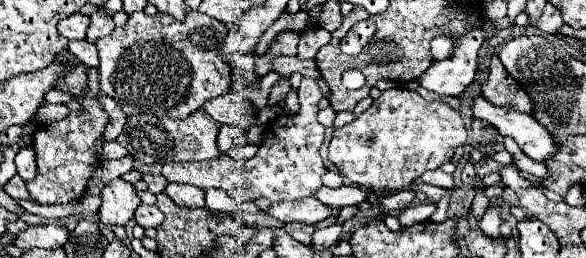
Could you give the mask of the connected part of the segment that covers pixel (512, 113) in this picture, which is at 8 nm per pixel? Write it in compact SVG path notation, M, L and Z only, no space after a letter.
M475 97L471 103L471 115L493 125L503 137L513 137L517 145L535 161L547 161L557 153L557 145L549 131L535 123L531 115L515 111L515 107L497 107L485 97Z

